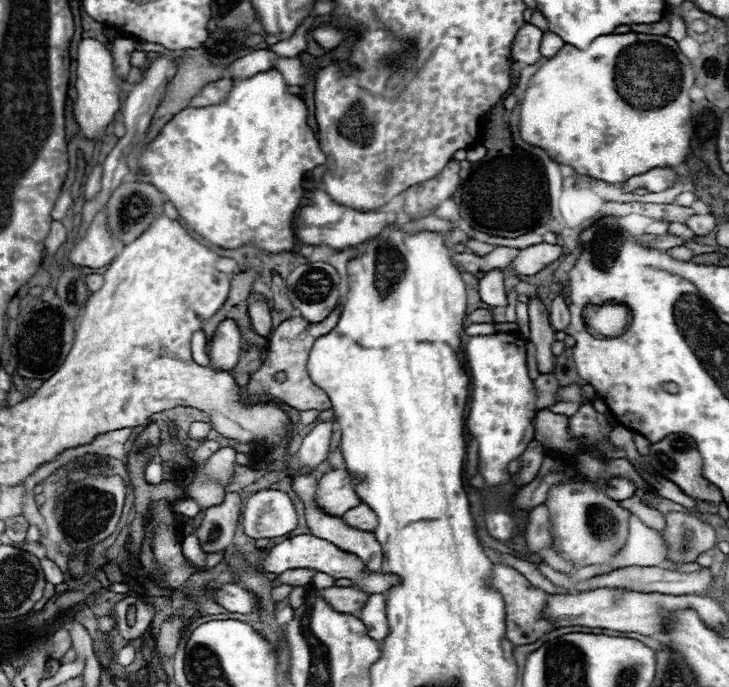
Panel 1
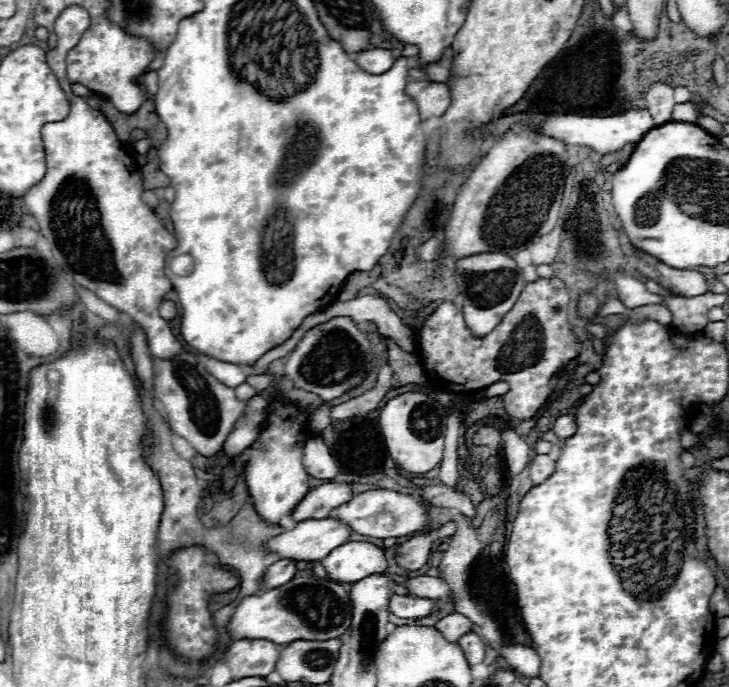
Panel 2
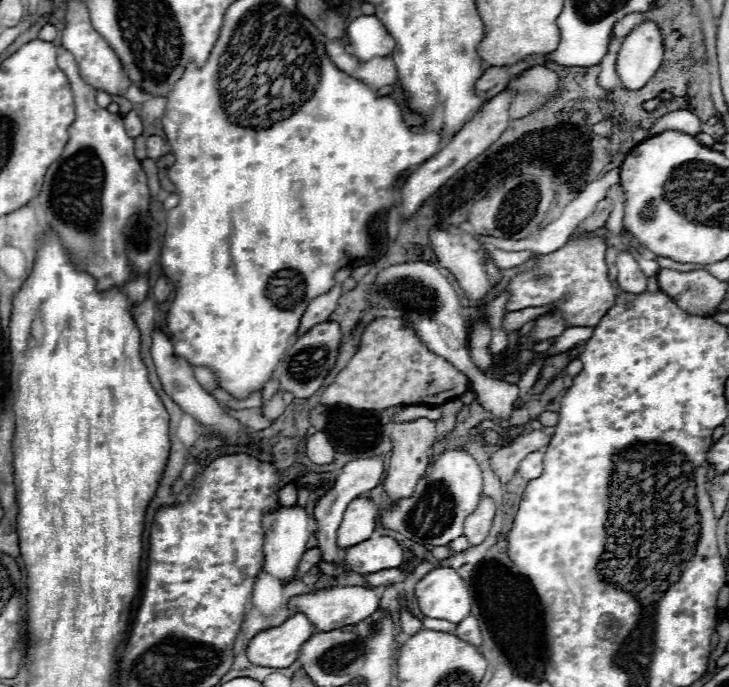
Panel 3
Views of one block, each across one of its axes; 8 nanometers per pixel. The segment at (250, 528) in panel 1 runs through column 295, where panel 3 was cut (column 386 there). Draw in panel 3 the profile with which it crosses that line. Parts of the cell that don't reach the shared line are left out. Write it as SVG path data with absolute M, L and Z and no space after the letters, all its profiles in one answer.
M446 450L436 462L430 464L424 478L418 480L418 486L410 498L402 498L398 506L388 506L380 510L380 524L388 530L400 532L404 538L444 546L450 540L462 536L462 524L470 512L476 510L482 494L482 470L478 462L466 450Z

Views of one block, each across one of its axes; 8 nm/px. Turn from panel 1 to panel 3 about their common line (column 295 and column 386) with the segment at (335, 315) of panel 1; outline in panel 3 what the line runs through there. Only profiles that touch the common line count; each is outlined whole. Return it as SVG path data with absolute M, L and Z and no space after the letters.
M378 318L366 326L358 352L322 392L320 404L344 404L362 410L384 410L398 404L432 404L432 396L452 388L454 396L460 396L468 390L468 384L468 378L460 370L426 348L408 322L402 318Z

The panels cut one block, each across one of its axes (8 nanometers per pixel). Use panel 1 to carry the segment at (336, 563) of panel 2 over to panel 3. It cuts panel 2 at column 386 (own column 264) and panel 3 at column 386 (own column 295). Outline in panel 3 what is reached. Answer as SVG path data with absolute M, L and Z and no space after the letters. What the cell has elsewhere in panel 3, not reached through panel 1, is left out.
M388 536L370 538L346 548L344 564L358 574L374 574L386 568L398 568L404 562L402 548Z

